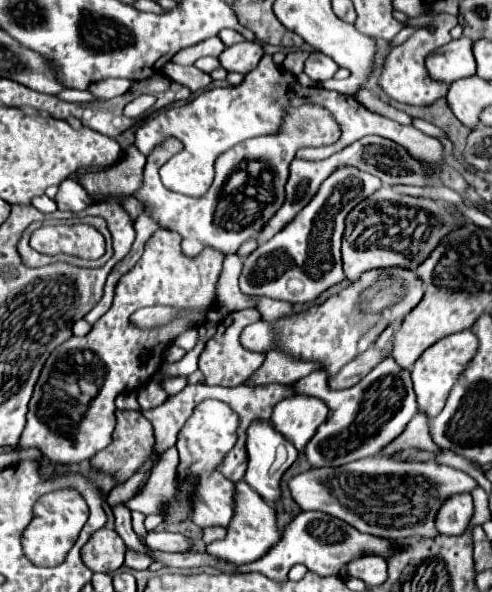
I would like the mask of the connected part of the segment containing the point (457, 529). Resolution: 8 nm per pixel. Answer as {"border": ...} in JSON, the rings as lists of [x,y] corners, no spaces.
{"border":[[[458,494],[446,500],[442,504],[438,516],[436,516],[436,528],[444,536],[460,536],[466,532],[470,520],[472,520],[472,496],[470,494]]]}

